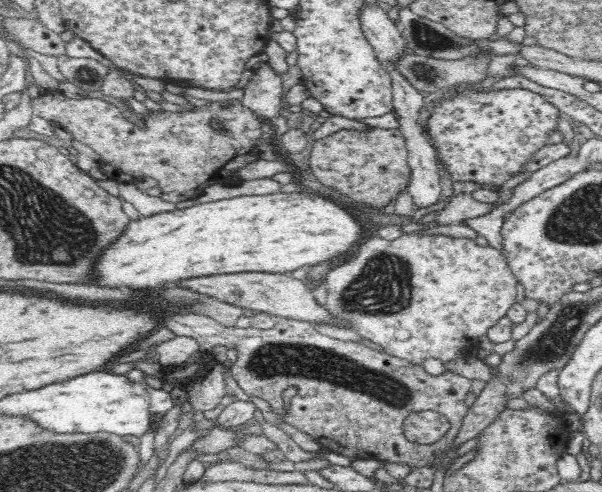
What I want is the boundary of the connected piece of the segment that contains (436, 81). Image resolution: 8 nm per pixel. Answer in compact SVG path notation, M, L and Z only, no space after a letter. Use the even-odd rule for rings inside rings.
M480 47L473 54L457 60L445 60L444 58L433 58L432 56L419 56L415 54L405 54L391 60L391 65L395 71L401 73L418 91L422 93L435 92L444 88L453 90L455 87L463 84L475 84L487 76L489 62L493 57L490 48Z

